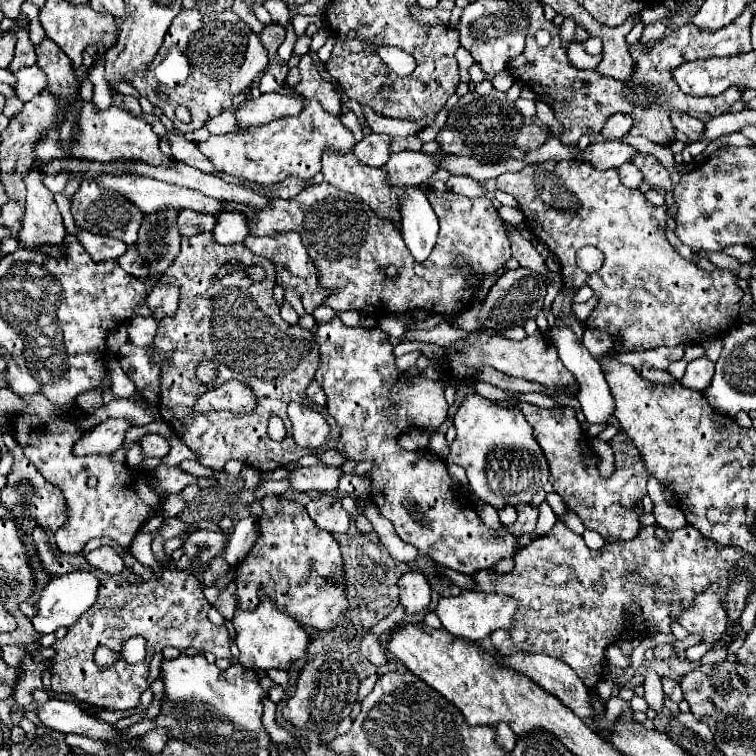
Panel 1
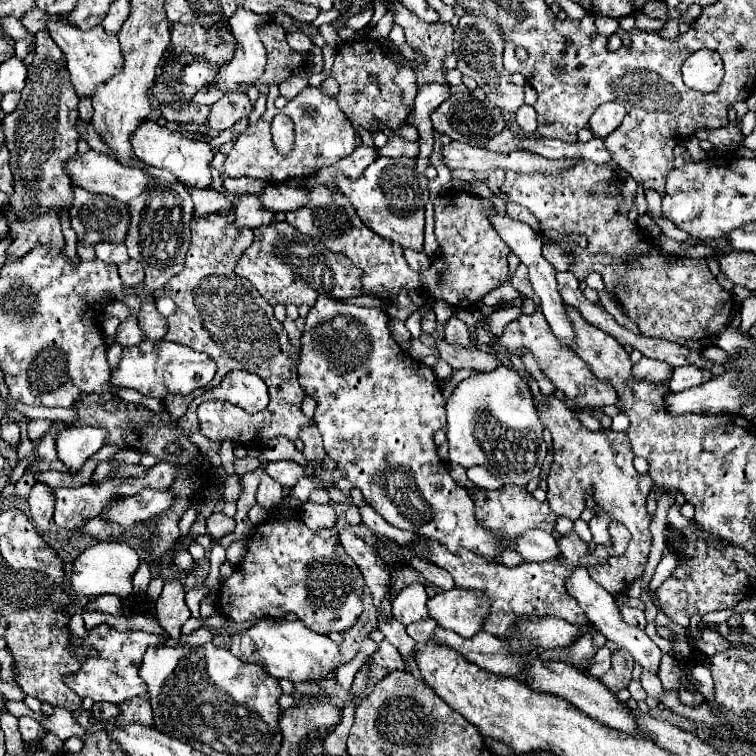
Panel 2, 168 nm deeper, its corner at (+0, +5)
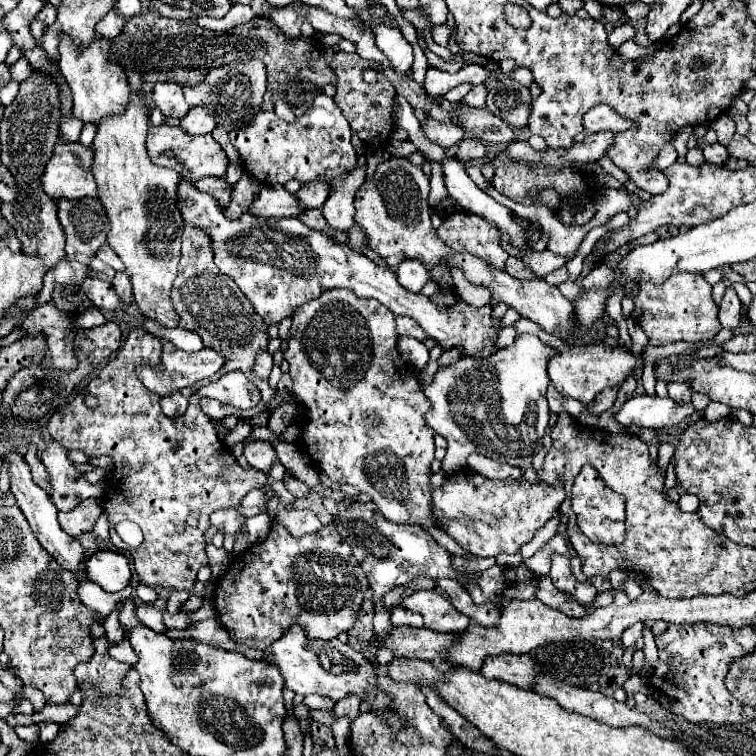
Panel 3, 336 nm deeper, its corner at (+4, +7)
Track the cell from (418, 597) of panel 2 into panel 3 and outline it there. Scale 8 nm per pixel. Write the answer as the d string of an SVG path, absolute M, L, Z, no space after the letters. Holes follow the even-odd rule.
M404 606L392 608L392 624L394 624L394 626L414 626L414 628L424 626L422 616L420 616L420 614L414 614L414 612L410 612L410 610L406 610Z

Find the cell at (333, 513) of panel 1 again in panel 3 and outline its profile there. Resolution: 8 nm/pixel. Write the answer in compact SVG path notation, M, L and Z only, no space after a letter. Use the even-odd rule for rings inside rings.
M280 508L276 520L282 522L294 536L304 536L322 528L322 522L316 512L308 508Z

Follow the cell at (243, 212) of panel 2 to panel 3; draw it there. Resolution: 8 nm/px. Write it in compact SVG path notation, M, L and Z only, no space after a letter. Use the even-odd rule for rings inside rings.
M274 184L274 186L264 186L258 194L258 198L252 202L248 212L258 218L272 218L272 216L296 216L304 212L296 200L294 194L286 192L284 186Z

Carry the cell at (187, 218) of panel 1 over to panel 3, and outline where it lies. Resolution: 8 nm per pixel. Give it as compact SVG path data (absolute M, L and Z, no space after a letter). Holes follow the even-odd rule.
M202 178L194 186L198 186L200 192L208 192L210 196L214 196L222 208L228 206L228 202L230 202L230 184L224 178Z

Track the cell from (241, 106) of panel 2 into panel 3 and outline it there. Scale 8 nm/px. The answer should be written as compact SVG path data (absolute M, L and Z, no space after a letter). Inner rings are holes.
M196 106L186 114L186 118L180 120L180 126L192 136L200 136L216 128L216 118L206 110L206 106Z

